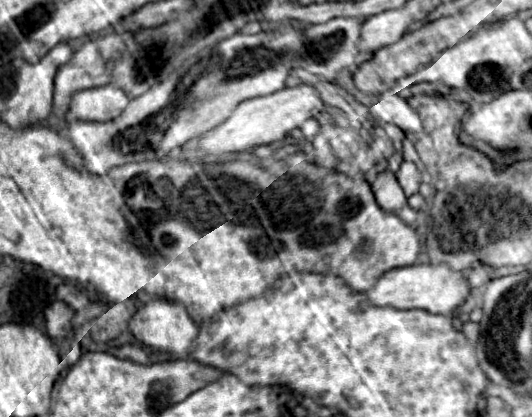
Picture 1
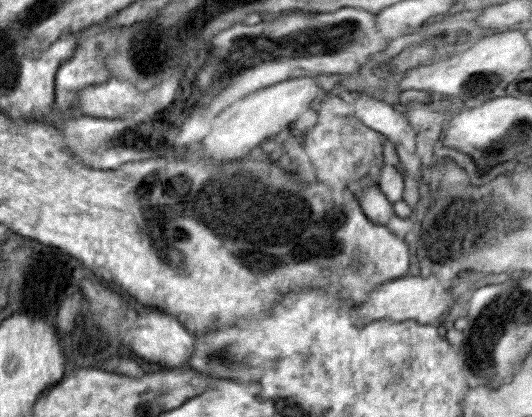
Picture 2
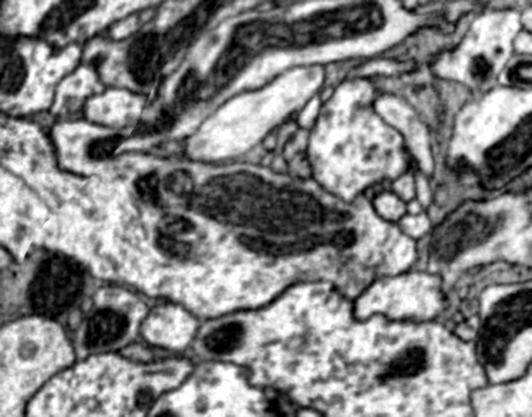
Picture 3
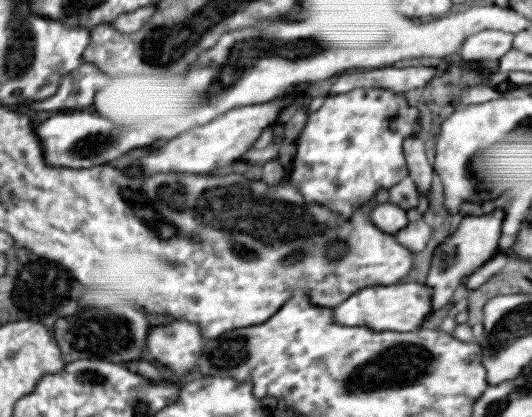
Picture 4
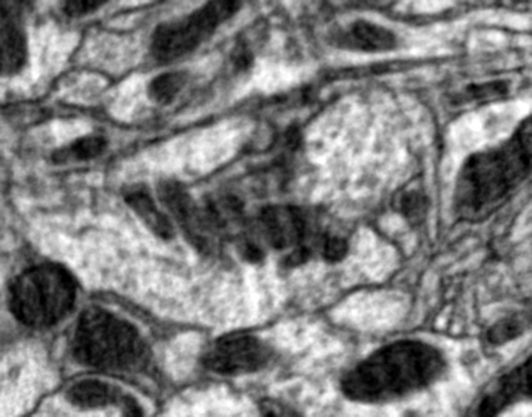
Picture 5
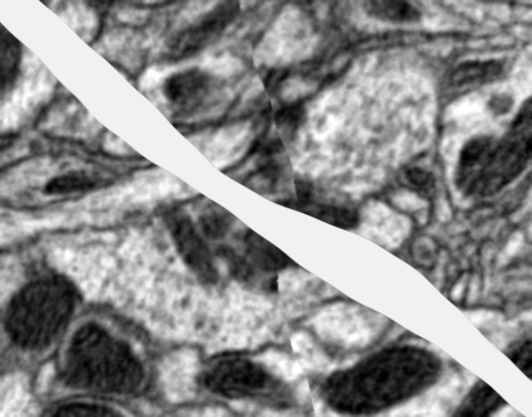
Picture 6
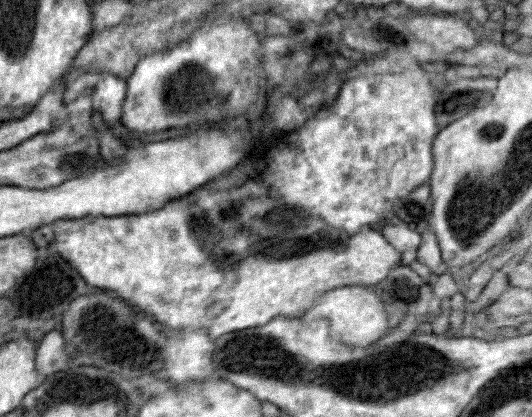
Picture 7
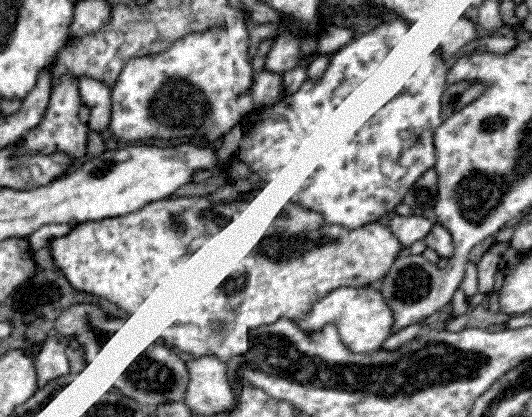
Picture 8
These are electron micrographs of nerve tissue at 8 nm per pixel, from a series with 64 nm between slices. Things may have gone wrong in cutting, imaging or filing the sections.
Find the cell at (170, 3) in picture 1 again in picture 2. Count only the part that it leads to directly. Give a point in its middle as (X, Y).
(146, 7)

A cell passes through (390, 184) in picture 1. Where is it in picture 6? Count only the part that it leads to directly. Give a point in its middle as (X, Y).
(406, 200)

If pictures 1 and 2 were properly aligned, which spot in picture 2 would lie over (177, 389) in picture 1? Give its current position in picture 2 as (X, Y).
(171, 396)

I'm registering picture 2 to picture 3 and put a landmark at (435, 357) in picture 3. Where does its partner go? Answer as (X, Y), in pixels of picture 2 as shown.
(429, 360)

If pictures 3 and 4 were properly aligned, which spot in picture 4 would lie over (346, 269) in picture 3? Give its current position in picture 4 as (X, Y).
(337, 279)

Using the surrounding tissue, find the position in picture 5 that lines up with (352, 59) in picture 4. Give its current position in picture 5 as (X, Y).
(342, 61)

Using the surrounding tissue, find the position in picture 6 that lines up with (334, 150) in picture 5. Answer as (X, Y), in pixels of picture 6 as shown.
(334, 127)

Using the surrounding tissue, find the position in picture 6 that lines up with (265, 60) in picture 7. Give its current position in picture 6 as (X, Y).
(271, 42)

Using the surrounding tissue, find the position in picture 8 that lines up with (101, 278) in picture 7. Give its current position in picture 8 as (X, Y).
(87, 283)

